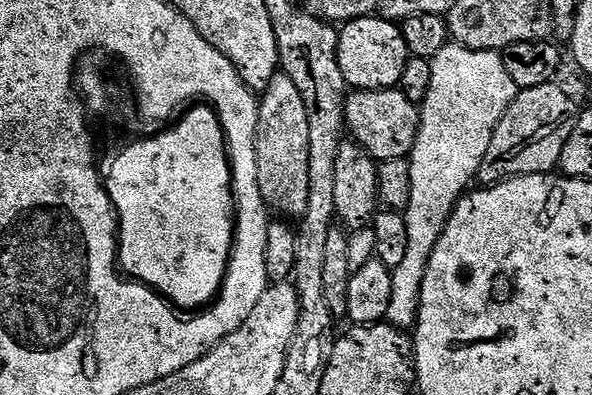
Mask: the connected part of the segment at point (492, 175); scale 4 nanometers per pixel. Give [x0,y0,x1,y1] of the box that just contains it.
[479,83,575,186]

